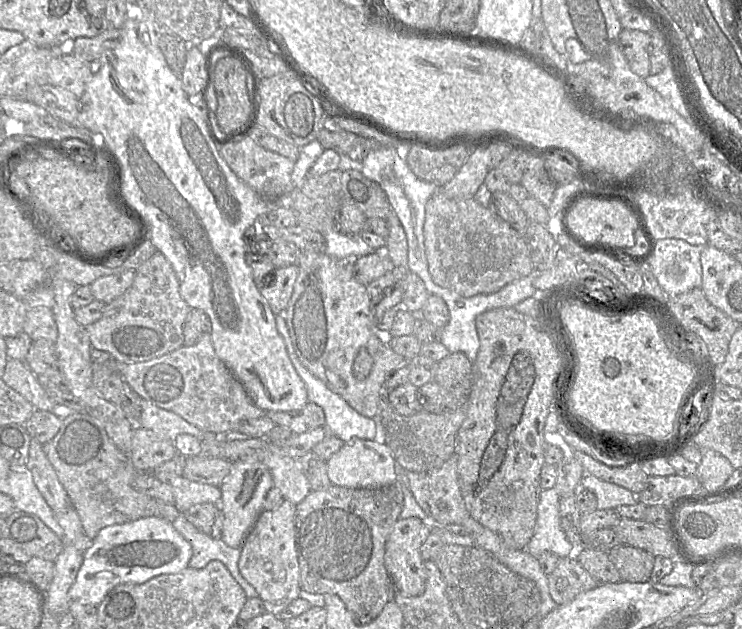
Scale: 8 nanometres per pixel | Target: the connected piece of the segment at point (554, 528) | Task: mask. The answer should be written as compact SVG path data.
M555 488L540 492L534 535L526 547L537 559L544 552L553 552L561 558L575 555L575 545L568 540L560 525L559 499Z

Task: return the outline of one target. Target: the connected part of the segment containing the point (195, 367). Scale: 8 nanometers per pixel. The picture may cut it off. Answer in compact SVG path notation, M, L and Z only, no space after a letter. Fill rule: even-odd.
M205 333L200 337L196 344L192 346L182 346L175 351L165 354L161 357L151 359L145 362L135 362L135 363L120 363L115 361L115 369L119 375L128 383L128 385L145 401L151 403L154 406L172 411L182 417L184 420L190 424L198 427L204 432L215 433L216 435L223 435L229 431L235 429L239 422L247 419L258 418L265 415L265 411L260 409L252 400L252 398L246 392L242 383L231 373L227 366L217 357L210 333Z

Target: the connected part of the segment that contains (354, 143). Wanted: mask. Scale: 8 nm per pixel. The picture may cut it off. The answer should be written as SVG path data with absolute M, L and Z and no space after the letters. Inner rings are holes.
M321 129L317 136L317 142L324 149L333 149L340 154L347 154L356 161L362 161L368 152L381 147L374 139L363 138L341 129L334 132Z

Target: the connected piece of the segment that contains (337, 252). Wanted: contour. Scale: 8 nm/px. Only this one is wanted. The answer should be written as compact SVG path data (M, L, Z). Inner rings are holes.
M337 230L322 235L326 241L324 253L339 261L349 261L374 252L359 235L345 235Z

